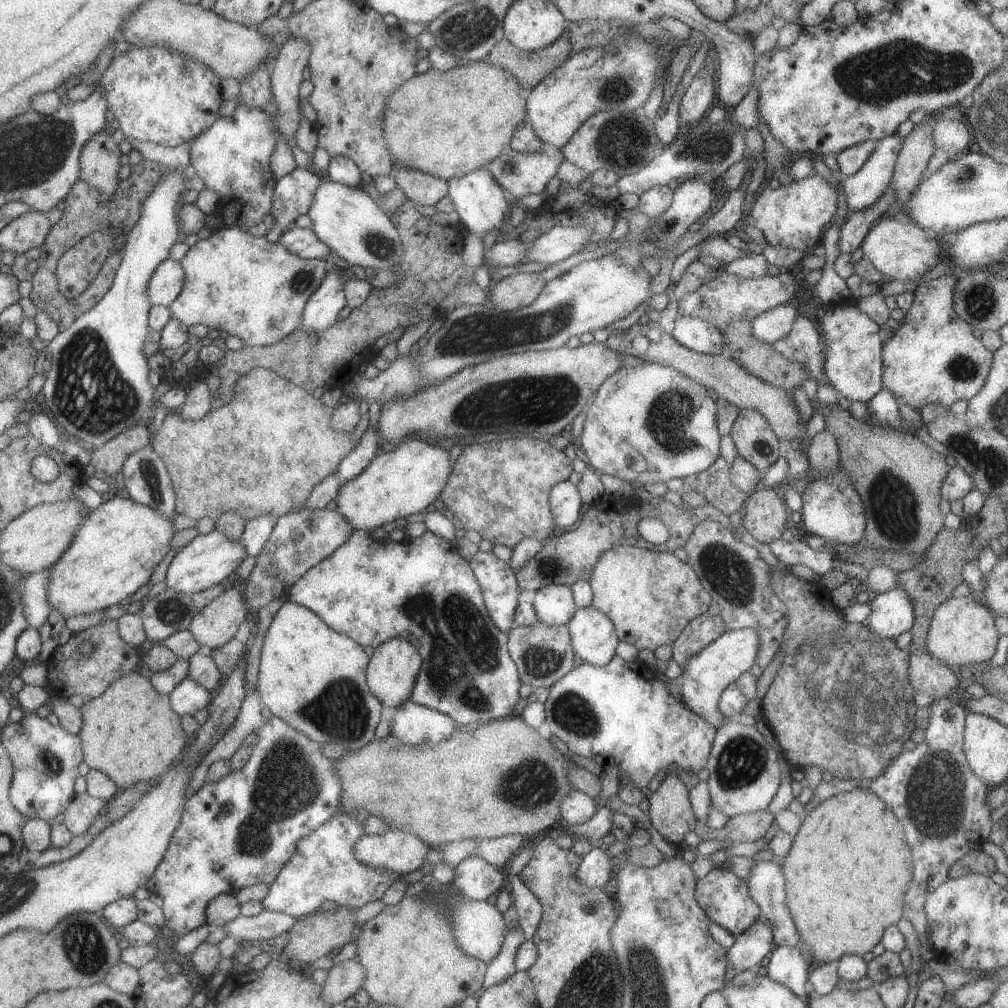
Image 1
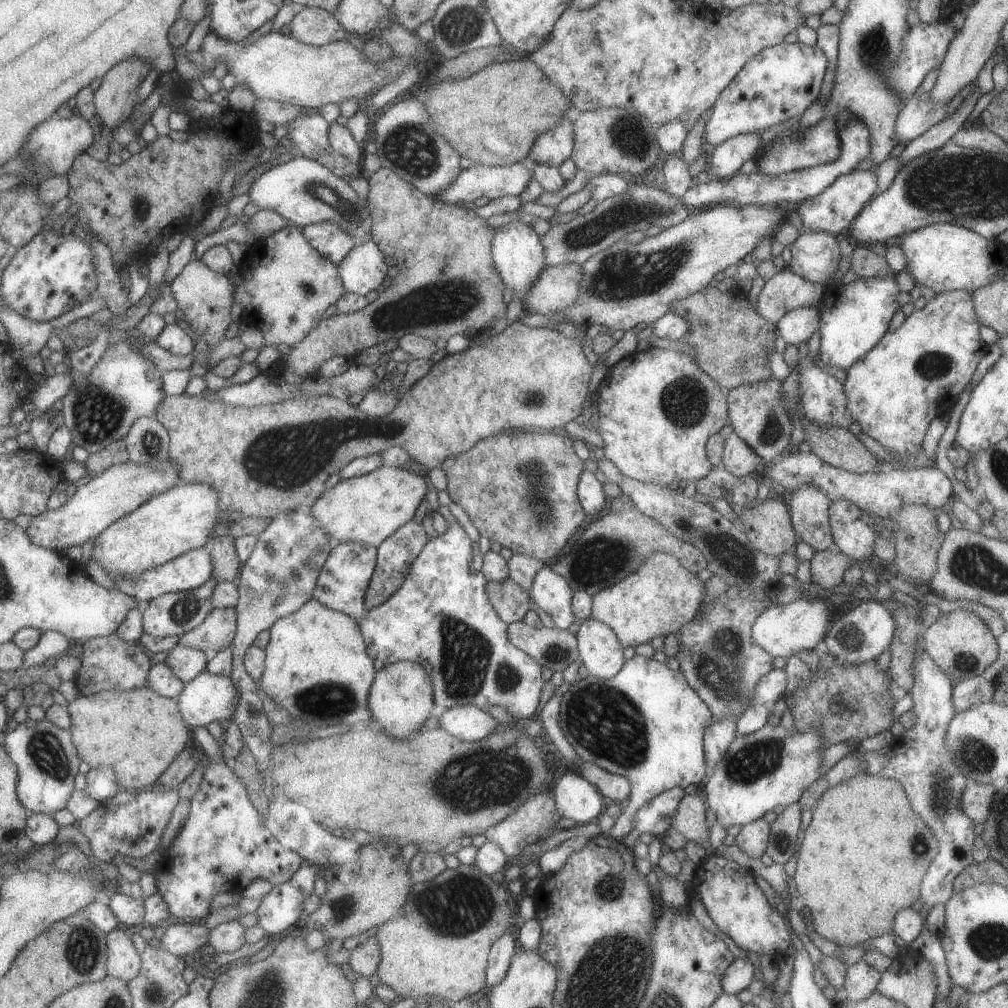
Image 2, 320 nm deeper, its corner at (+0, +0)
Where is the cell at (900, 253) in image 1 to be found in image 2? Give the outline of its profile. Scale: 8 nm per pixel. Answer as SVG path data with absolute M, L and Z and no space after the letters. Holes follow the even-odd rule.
M937 223L904 234L897 239L907 260L904 271L910 273L915 284L927 286L934 292L965 291L972 293L979 287L1003 279L1006 265L993 247L993 240L983 238L968 228L949 223Z

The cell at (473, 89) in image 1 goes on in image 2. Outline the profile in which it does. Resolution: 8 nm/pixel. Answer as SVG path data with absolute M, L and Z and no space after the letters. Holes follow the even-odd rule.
M517 57L516 59L509 59L500 63L489 63L485 65L481 70L478 70L475 74L465 77L463 79L445 79L444 81L429 85L425 93L421 95L421 99L425 108L429 111L432 116L436 129L439 134L454 148L461 157L468 158L473 164L481 163L485 166L507 166L513 163L521 162L525 157L528 156L531 150L533 141L541 133L554 129L561 119L564 118L564 114L569 110L572 105L569 98L565 97L564 94L545 76L545 73L528 57Z

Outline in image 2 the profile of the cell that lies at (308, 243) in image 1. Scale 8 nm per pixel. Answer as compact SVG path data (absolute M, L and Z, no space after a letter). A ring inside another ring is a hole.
M318 221L301 228L309 244L329 262L338 265L355 245L334 222Z

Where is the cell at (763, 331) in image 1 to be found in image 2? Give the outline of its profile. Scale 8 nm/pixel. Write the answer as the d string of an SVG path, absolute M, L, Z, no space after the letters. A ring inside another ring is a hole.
M799 307L786 312L775 324L775 331L785 344L797 347L811 338L820 325L819 310L816 307Z

